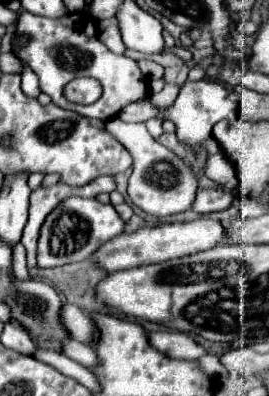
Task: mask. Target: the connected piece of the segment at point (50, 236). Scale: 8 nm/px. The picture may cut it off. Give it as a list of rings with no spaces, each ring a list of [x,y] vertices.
[[[67,197],[67,201],[61,201],[61,205],[57,205],[49,217],[45,217],[45,225],[41,225],[41,239],[37,243],[37,267],[59,267],[89,259],[105,241],[121,235],[123,225],[125,223],[113,205],[103,205],[97,199]]]

